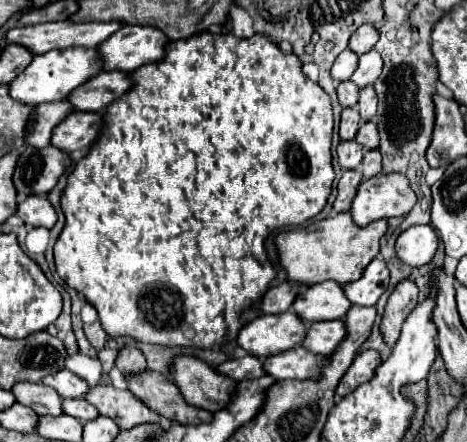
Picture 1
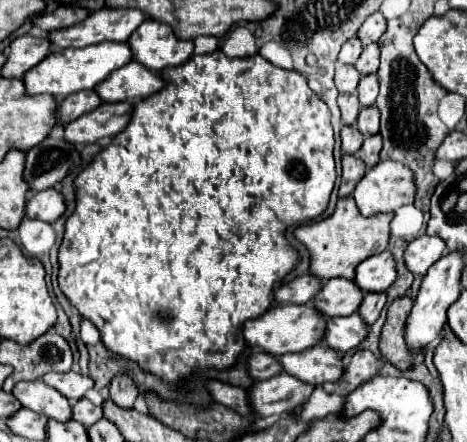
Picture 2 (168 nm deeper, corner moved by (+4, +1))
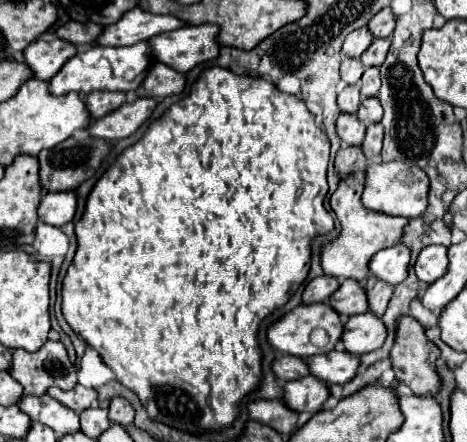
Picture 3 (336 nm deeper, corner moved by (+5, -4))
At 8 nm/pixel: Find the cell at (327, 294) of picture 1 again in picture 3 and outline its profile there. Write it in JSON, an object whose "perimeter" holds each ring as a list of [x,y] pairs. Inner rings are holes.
{"perimeter":[[[346,279],[340,285],[340,291],[336,291],[336,295],[332,295],[332,299],[328,303],[340,315],[346,315],[346,317],[356,315],[356,313],[366,313],[368,311],[368,297],[366,297],[364,283]]]}

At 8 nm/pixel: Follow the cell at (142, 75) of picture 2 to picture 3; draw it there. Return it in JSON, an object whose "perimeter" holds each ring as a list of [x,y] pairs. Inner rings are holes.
{"perimeter":[[[156,63],[150,69],[150,73],[146,75],[144,83],[140,85],[140,89],[136,93],[140,97],[160,97],[160,99],[164,99],[164,97],[182,93],[184,85],[186,85],[184,73],[178,73],[164,63]]]}

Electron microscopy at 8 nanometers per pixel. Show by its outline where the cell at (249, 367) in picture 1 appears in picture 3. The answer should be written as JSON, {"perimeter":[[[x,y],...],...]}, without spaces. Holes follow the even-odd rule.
{"perimeter":[[[278,355],[278,359],[274,361],[272,369],[274,369],[276,377],[282,383],[310,375],[310,369],[308,369],[306,361],[300,359],[300,357],[294,357],[294,355]]]}

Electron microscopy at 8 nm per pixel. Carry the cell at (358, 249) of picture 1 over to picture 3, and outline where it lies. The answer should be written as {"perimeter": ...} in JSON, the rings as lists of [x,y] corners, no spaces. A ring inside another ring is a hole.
{"perimeter":[[[350,173],[344,179],[340,179],[338,189],[332,193],[330,197],[330,207],[336,213],[340,225],[342,225],[342,233],[338,235],[338,239],[334,239],[332,243],[328,243],[322,251],[322,269],[326,275],[338,277],[338,279],[356,279],[362,281],[368,277],[368,263],[370,259],[386,247],[396,245],[402,239],[404,227],[408,223],[406,217],[392,217],[386,213],[378,213],[378,211],[370,211],[362,205],[360,197],[364,191],[364,185],[358,179],[360,173]]]}

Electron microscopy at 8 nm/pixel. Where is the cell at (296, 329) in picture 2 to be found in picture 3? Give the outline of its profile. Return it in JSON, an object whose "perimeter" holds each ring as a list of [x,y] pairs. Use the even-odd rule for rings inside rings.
{"perimeter":[[[302,303],[290,313],[286,313],[282,319],[278,319],[274,325],[270,325],[268,341],[280,353],[306,359],[312,355],[332,351],[342,337],[342,329],[344,329],[344,317],[340,319],[340,313],[336,313],[328,303],[310,303],[310,305]]]}

